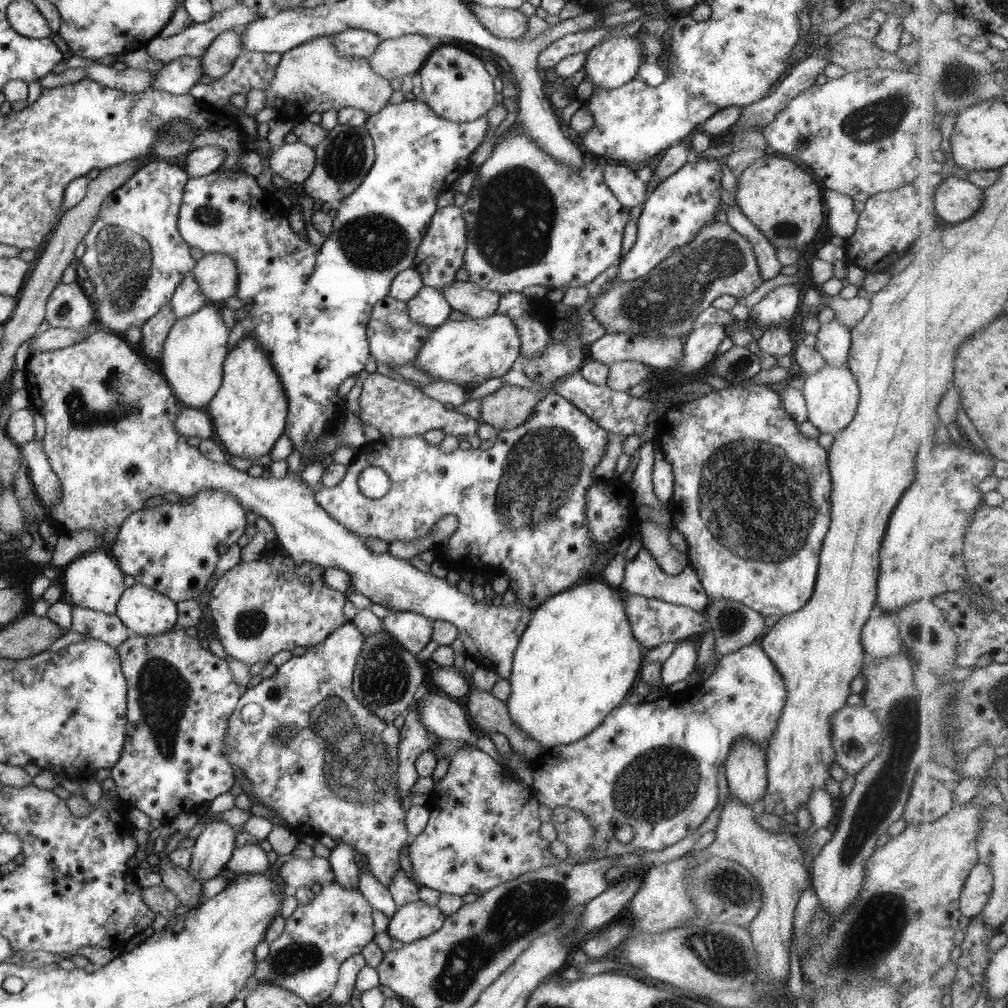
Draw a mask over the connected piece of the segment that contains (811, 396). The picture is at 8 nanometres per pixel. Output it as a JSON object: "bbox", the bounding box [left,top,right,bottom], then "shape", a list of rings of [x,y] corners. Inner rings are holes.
{"bbox":[801,360,858,435],"shape":[[[823,360],[819,370],[813,374],[805,375],[805,382],[801,388],[807,408],[807,421],[822,434],[835,435],[851,422],[855,415],[858,402],[858,389],[855,376],[851,374],[848,366],[843,364],[829,364]]]}

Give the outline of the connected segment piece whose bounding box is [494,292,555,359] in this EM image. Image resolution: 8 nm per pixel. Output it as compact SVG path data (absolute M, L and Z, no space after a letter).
M522 292L500 294L494 314L504 315L519 332L520 359L541 356L543 348L551 344L554 313L546 299L533 301Z

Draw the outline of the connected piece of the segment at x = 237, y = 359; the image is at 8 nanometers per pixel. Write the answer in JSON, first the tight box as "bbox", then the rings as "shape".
{"bbox":[205,336,287,460],"shape":[[[244,336],[226,353],[221,384],[205,412],[211,418],[214,439],[228,456],[254,460],[271,452],[284,432],[287,400],[271,362],[255,338]]]}

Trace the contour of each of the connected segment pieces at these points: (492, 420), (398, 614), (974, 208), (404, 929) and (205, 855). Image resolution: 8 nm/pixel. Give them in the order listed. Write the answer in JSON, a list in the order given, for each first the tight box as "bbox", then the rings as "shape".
[{"bbox":[479,385,540,429],"shape":[[[503,385],[487,396],[483,396],[479,405],[481,423],[495,428],[511,429],[519,426],[533,412],[540,394],[525,387]]]},{"bbox":[381,610,433,655],"shape":[[[389,610],[381,622],[391,640],[395,640],[409,654],[417,655],[430,641],[433,622],[421,614]]]},{"bbox":[931,168,984,225],"shape":[[[947,168],[931,185],[935,189],[935,210],[943,225],[962,224],[983,207],[984,191],[969,179],[958,178]]]},{"bbox":[386,900,445,944],"shape":[[[419,900],[399,906],[386,929],[386,934],[402,944],[414,942],[441,928],[445,916],[437,906]]]},{"bbox":[187,820,235,883],"shape":[[[209,820],[191,846],[187,874],[204,883],[223,870],[235,847],[233,826],[225,820]]]}]

